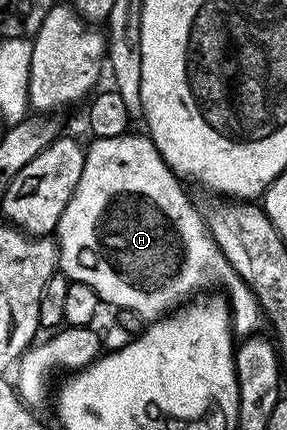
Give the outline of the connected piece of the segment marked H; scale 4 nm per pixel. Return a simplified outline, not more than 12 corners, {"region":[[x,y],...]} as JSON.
{"region":[[98,137],[59,272],[148,323],[220,284],[262,306],[151,137]]}

